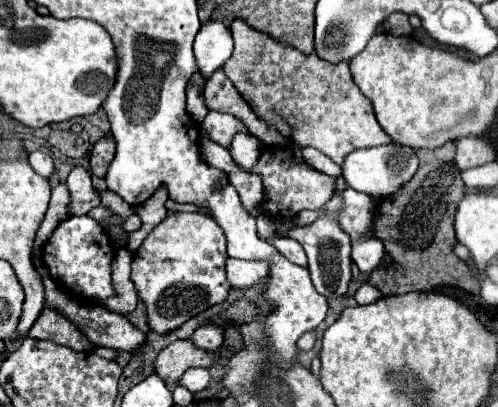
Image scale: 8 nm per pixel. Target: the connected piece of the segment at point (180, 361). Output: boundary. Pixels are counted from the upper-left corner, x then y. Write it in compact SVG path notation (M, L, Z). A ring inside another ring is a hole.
M184 339L184 341L176 341L176 343L168 345L158 355L156 373L168 385L176 385L186 369L190 369L190 367L208 369L214 363L216 363L216 353L198 349L190 339Z

